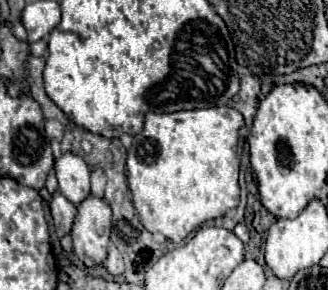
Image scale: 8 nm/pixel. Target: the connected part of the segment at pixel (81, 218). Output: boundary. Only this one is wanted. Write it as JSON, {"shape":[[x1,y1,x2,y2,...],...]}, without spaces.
{"shape":[[90,194,86,202,78,204,78,218,74,222,72,242,76,258,86,268,96,268,106,262,110,230,112,210,104,200]]}

